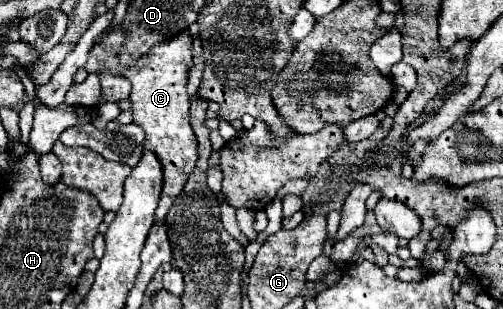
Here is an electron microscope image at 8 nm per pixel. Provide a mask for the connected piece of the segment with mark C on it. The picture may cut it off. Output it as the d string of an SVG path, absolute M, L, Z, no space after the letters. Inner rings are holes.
M180 31L176 37L162 45L154 45L146 55L138 59L136 65L124 71L124 77L132 83L130 103L134 111L134 123L146 133L144 149L154 151L164 167L164 189L156 209L156 219L164 219L174 197L186 185L186 159L192 159L192 149L196 149L196 137L190 123L178 127L176 117L188 117L190 95L186 93L188 71L192 67L192 37L188 31ZM176 129L180 131L176 135Z

